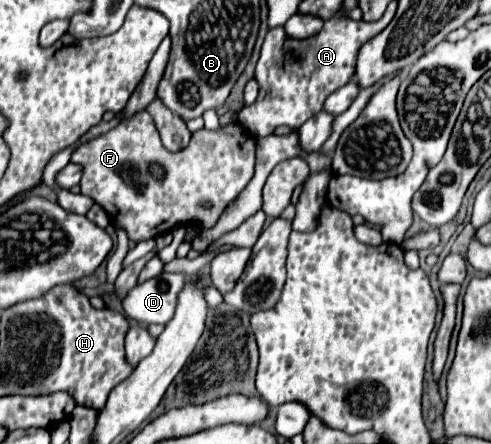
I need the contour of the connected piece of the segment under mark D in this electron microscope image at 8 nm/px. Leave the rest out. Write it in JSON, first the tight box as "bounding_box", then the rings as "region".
{"bounding_box":[122,274,184,324],"region":[[[160,274],[158,278],[136,284],[122,302],[124,314],[142,324],[168,324],[184,284],[184,274]]]}

